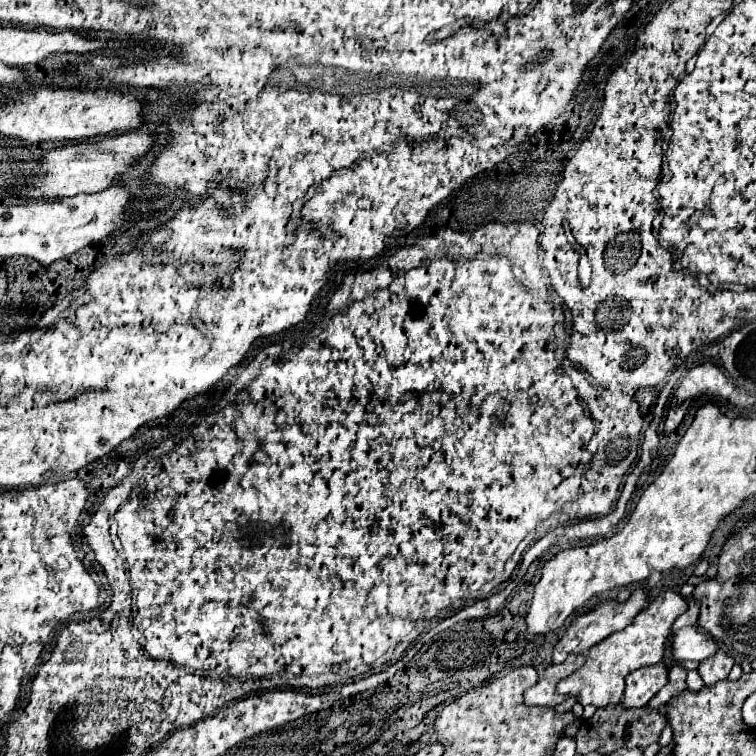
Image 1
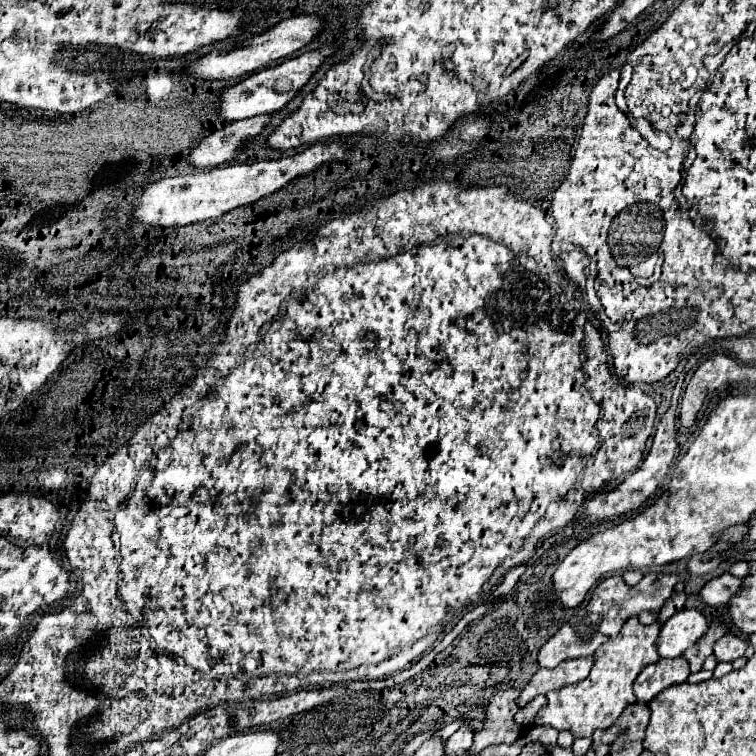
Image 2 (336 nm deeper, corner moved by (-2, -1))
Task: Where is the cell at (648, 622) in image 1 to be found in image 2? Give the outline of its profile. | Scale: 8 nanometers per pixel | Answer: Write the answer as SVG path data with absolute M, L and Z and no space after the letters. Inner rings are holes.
M629 618L623 624L617 638L611 638L595 652L597 660L593 664L587 680L571 684L571 686L563 686L563 688L547 694L547 706L537 712L535 724L553 726L559 732L569 730L573 734L573 738L579 738L579 736L591 738L595 730L609 728L619 718L619 714L629 704L635 702L633 682L635 682L637 674L647 664L653 664L659 660L659 654L655 648L659 630L661 630L661 626L657 622L643 626L637 618Z

